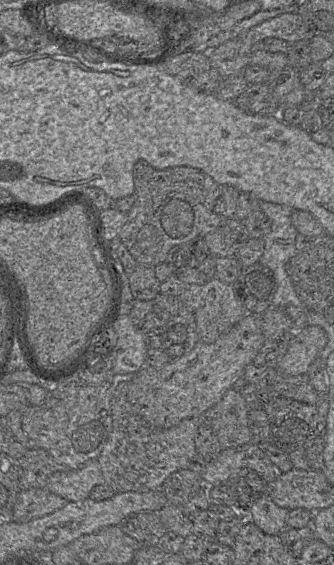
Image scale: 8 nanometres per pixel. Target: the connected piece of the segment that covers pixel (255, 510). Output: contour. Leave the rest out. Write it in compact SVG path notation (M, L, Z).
M266 493L254 497L247 518L268 535L280 535L287 527L288 509L278 506Z

